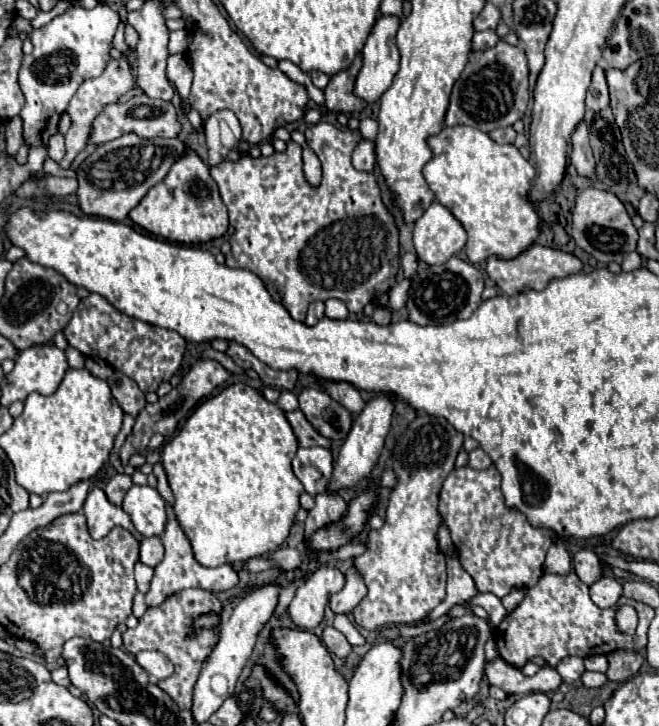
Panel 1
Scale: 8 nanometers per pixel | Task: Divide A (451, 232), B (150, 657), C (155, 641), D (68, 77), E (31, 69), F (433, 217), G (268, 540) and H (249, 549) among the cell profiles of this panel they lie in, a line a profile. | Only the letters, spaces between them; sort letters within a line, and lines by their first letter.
A F
B
C
D E
G H

